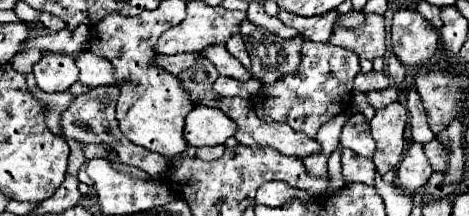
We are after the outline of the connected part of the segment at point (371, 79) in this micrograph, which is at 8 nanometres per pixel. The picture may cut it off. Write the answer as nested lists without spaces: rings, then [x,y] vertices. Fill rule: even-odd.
[[[371,71],[367,75],[359,73],[355,77],[355,91],[361,91],[361,93],[373,91],[373,89],[387,89],[387,87],[389,87],[389,77],[385,73]]]

